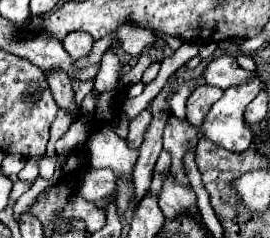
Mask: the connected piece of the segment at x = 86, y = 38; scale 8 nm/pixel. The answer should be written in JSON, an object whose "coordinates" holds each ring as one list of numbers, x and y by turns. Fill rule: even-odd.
{"coordinates":[[71,32,63,38,63,48,65,52,75,60,75,58,81,58,85,54,91,52,91,46,93,46,93,36,91,34,85,34,85,32]]}

